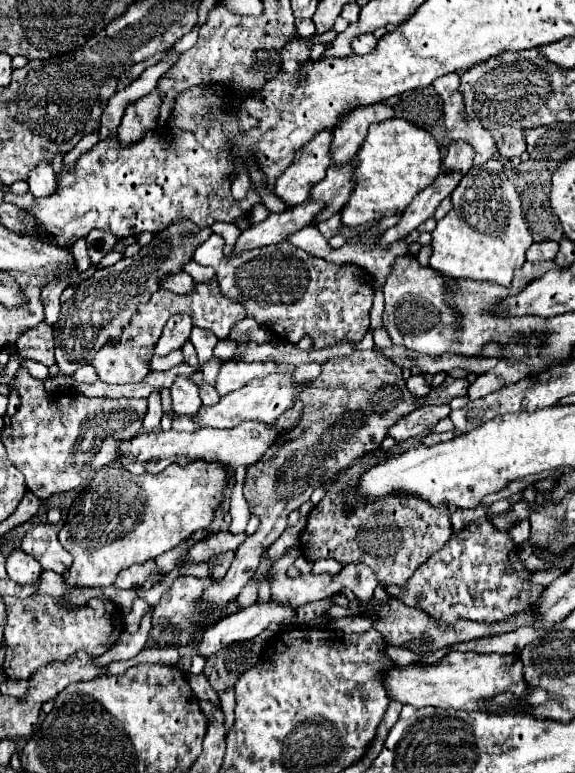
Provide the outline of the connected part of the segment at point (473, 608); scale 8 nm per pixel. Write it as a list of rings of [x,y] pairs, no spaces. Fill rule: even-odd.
[[[483,516],[459,536],[451,536],[441,550],[417,568],[405,586],[387,586],[385,590],[403,604],[421,608],[445,624],[453,624],[457,618],[497,622],[539,600],[543,586],[529,584],[527,578],[529,570],[525,570],[517,552],[511,550],[511,536],[493,530],[489,516]]]

